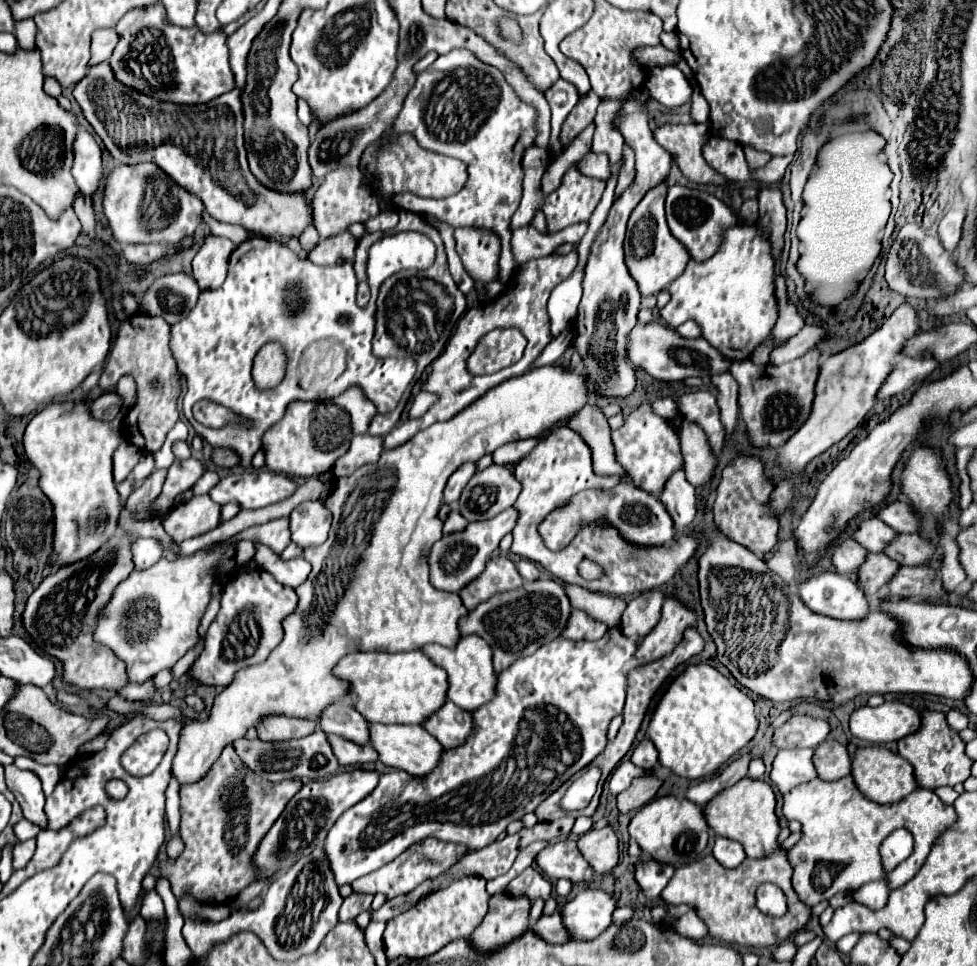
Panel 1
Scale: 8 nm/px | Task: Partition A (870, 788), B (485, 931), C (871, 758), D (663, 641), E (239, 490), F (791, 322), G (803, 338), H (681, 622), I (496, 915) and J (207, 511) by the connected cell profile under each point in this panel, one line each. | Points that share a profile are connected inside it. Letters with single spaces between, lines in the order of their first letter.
A C
B I
D H
E
F
G
J

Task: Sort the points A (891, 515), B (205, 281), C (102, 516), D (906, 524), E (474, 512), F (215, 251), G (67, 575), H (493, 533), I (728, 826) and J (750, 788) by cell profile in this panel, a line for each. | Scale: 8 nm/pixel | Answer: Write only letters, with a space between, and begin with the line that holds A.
A D
B F
C
E
G
H
I J

